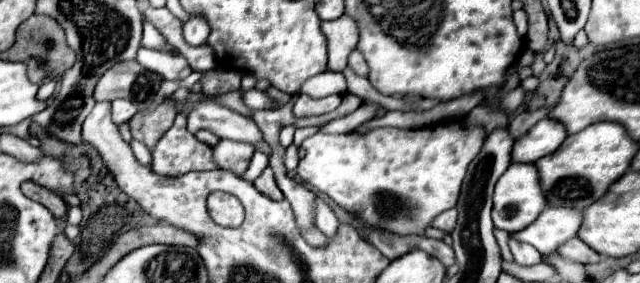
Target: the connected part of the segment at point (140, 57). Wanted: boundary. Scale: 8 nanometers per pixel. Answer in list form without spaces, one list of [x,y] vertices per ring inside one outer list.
[[[141,47],[137,53],[137,61],[139,65],[143,65],[145,69],[151,69],[155,73],[159,73],[165,79],[173,79],[173,81],[181,81],[191,73],[191,67],[187,65],[187,59],[183,59],[181,55],[169,55],[169,53],[161,53],[155,49],[145,49]]]

